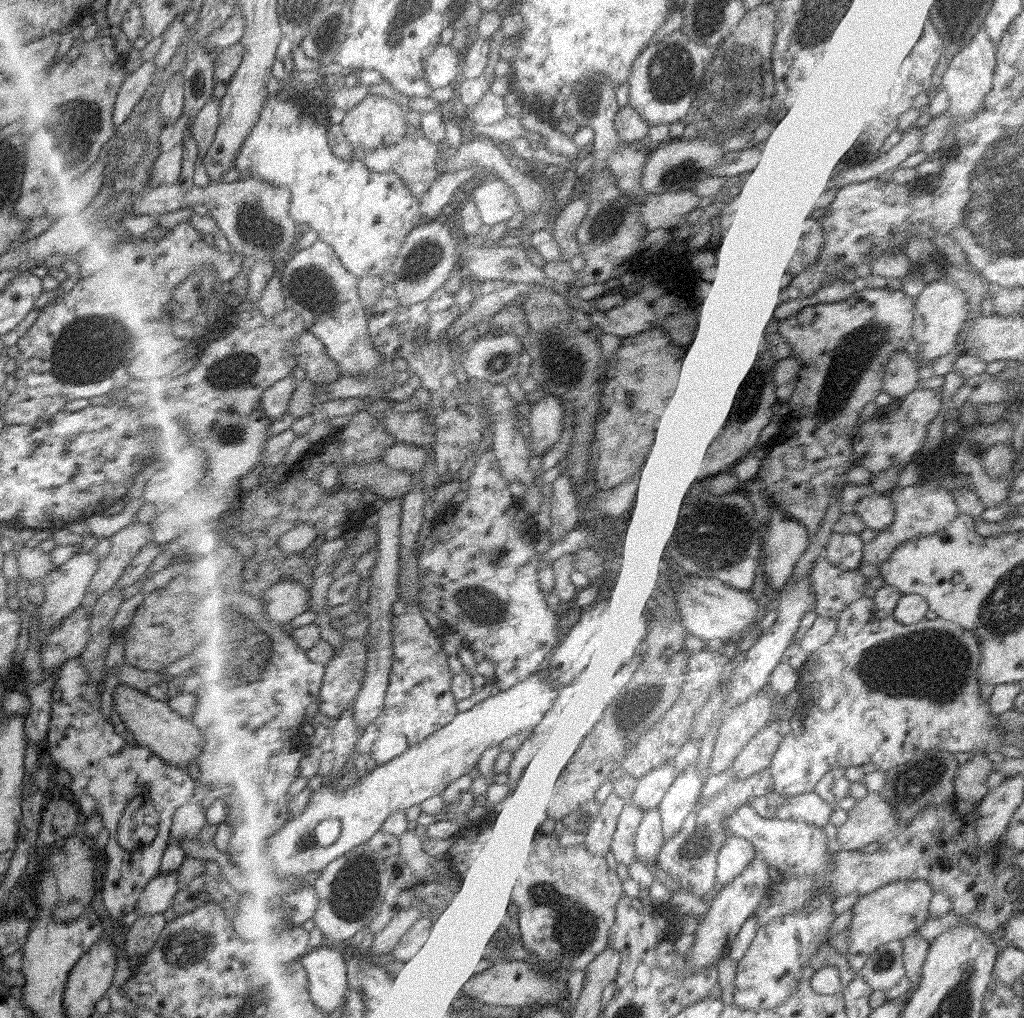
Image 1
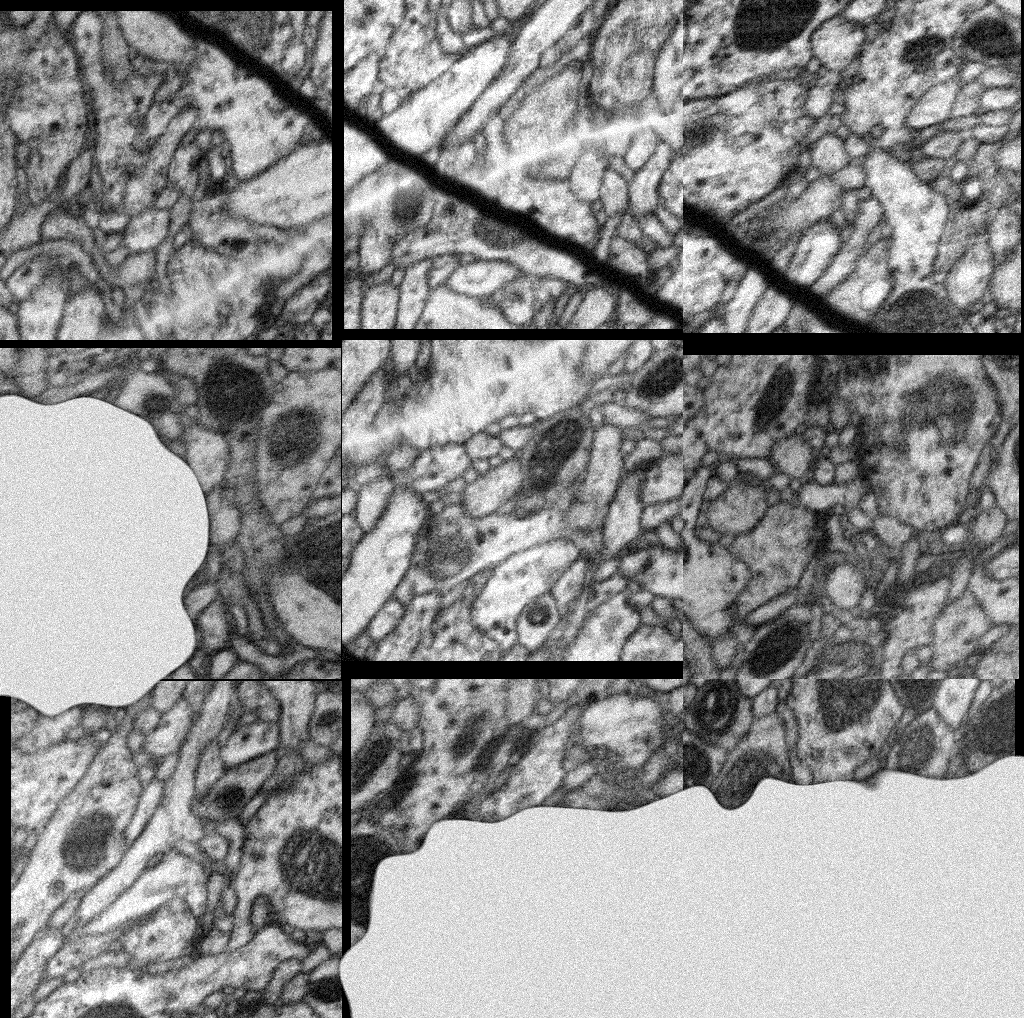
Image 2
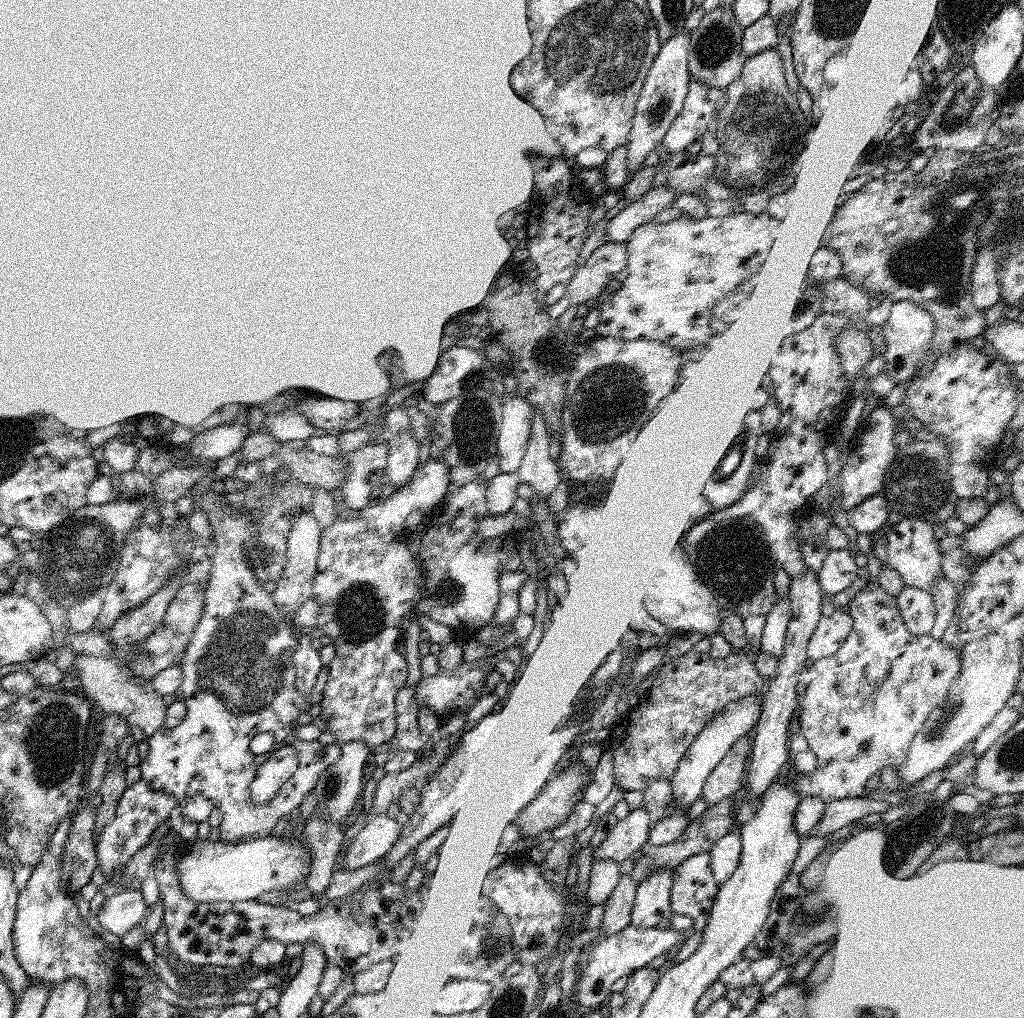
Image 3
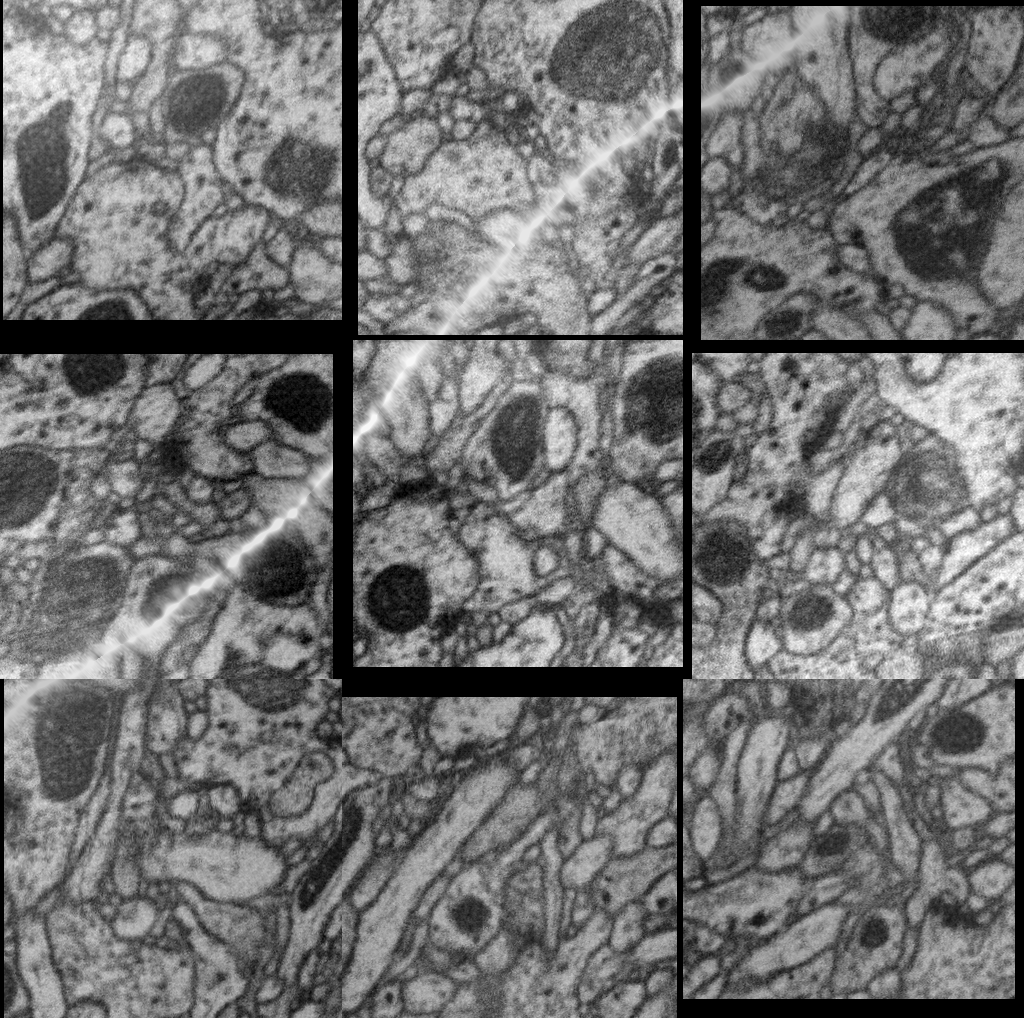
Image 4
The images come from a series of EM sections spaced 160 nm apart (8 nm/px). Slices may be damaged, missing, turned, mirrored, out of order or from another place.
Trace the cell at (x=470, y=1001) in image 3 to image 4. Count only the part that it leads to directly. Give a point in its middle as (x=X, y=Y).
(x=429, y=992)

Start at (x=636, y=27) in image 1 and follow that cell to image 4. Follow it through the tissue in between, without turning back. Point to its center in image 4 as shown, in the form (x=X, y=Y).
(x=591, y=67)

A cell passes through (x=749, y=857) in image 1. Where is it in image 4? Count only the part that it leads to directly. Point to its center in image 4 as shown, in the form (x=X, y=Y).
(x=707, y=830)

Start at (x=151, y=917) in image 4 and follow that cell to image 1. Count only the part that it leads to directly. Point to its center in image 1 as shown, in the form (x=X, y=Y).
(x=158, y=897)

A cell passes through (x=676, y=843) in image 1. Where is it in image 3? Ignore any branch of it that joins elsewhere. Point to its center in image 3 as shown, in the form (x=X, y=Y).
(x=694, y=892)

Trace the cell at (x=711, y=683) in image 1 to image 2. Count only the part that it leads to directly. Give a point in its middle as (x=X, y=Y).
(x=624, y=50)

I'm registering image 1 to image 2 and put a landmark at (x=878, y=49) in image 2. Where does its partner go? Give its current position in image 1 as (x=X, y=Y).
(x=195, y=365)

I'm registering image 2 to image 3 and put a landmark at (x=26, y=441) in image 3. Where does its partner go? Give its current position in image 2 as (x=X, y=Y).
(x=723, y=132)

